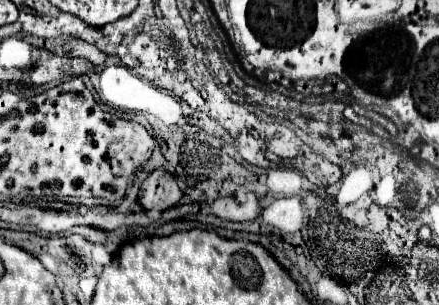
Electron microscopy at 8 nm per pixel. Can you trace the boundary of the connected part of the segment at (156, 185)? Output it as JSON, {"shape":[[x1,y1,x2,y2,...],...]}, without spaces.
{"shape":[[159,167,151,171,139,189,139,203,145,211,159,209,165,211,167,207,173,207,181,199,181,189,177,187,175,175,171,175,167,169]]}

